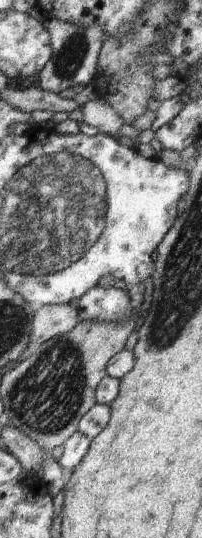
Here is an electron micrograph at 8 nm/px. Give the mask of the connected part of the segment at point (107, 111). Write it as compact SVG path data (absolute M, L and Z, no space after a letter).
M102 97L95 98L83 106L83 122L98 128L100 133L112 135L127 147L134 147L134 140L118 136L123 118Z

